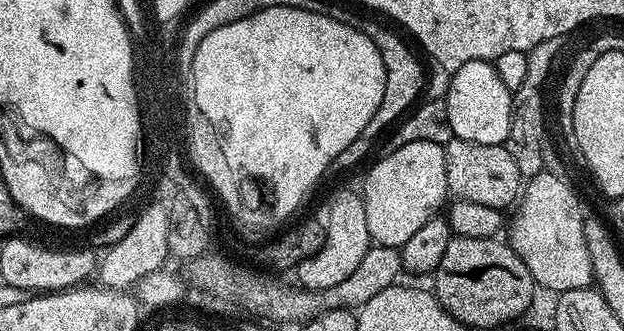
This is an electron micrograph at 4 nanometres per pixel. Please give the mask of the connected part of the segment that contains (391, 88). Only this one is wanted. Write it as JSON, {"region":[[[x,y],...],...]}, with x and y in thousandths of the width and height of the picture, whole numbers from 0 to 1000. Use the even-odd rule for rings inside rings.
{"region":[[[609,54],[604,57],[577,60],[575,79],[580,94],[588,100],[588,112],[595,112],[601,124],[614,172],[614,190],[617,196],[614,305],[607,305],[607,329],[601,329],[601,353],[595,353],[595,366],[588,378],[588,390],[582,390],[579,414],[569,426],[563,426],[563,438],[556,438],[556,450],[550,450],[550,462],[543,462],[543,474],[537,474],[534,505],[538,514],[553,517],[558,505],[566,505],[571,492],[582,489],[590,474],[591,453],[598,444],[596,420],[607,417],[606,423],[609,423],[676,296],[676,290],[673,293],[675,272],[681,263],[681,202],[668,181],[667,160],[628,94],[631,85],[622,66],[612,63]]]}

